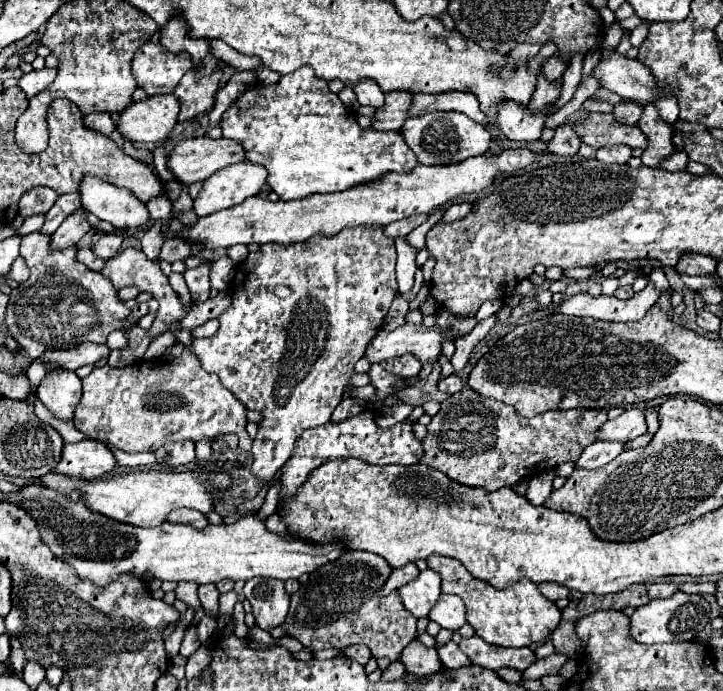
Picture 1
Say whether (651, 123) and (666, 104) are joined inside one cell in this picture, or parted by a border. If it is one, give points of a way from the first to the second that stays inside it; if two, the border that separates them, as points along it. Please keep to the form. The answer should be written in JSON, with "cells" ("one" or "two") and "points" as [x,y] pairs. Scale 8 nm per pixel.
{"cells":"two","points":[[651,104],[654,104],[656,106],[656,109],[659,111],[660,117],[664,121],[667,121],[671,126],[673,126]]}

